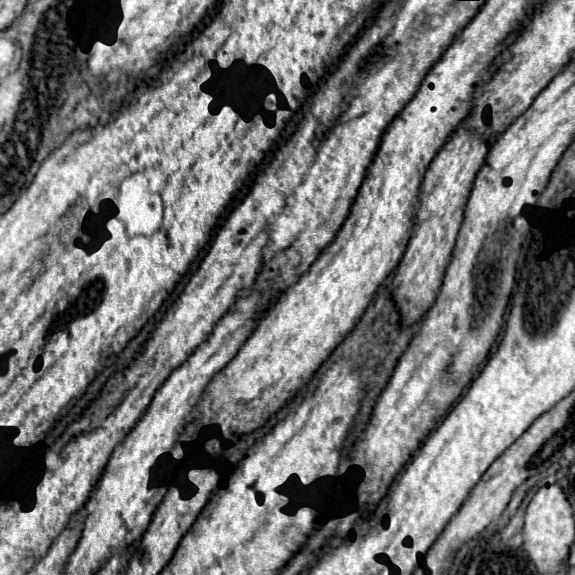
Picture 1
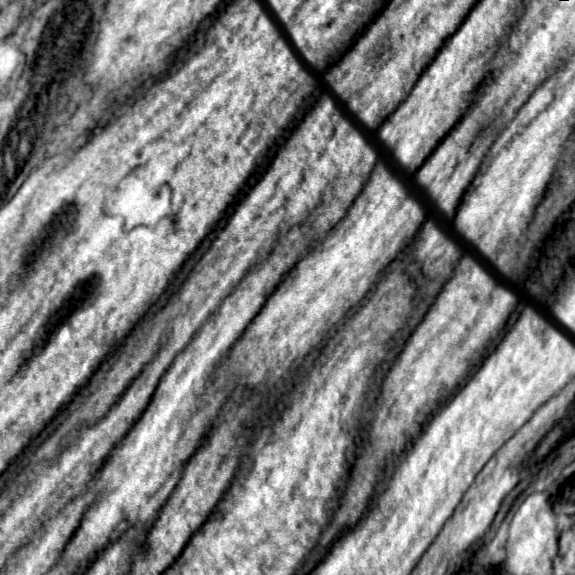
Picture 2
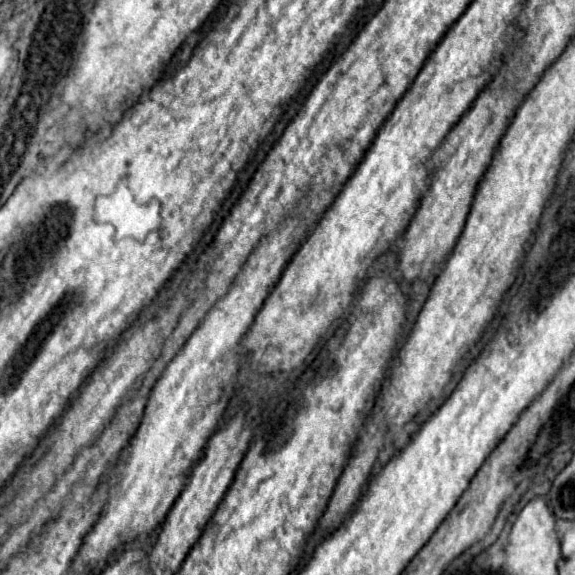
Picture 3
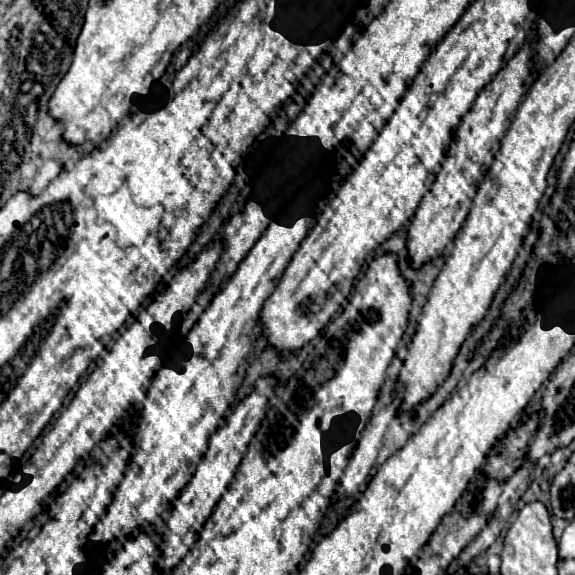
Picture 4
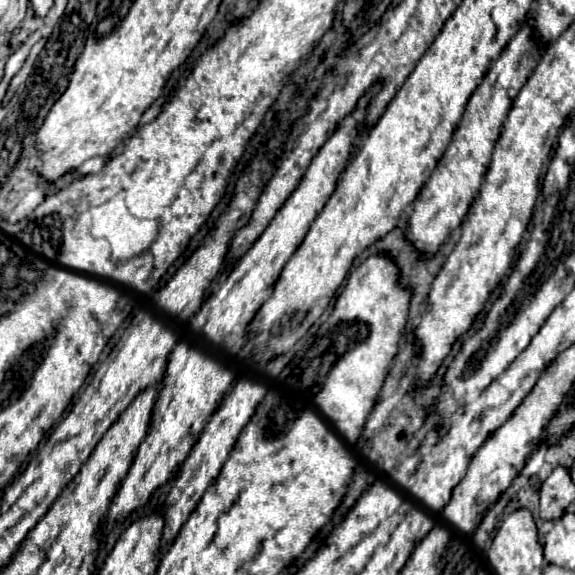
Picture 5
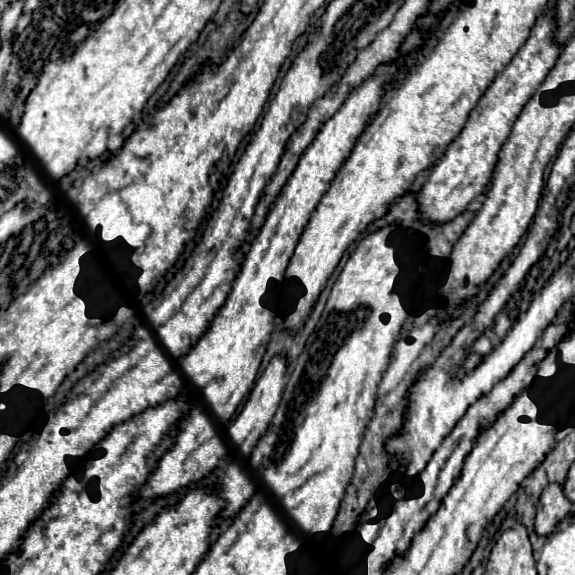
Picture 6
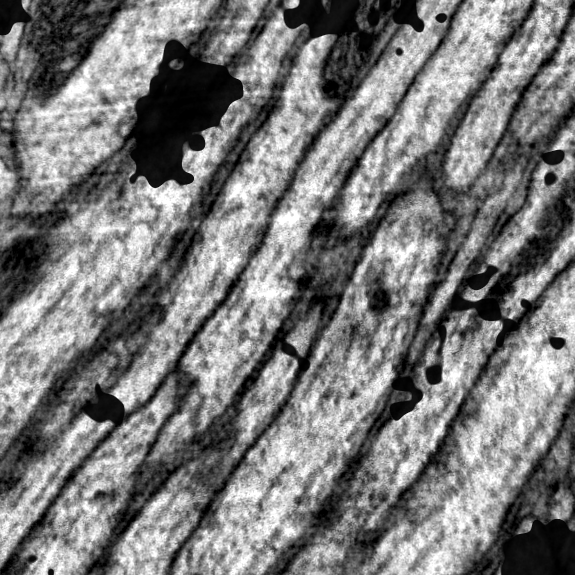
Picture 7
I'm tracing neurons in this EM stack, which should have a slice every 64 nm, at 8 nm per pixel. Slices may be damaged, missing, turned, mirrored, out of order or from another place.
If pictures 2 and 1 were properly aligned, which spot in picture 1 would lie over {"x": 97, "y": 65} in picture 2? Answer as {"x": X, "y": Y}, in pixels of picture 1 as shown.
{"x": 91, "y": 64}

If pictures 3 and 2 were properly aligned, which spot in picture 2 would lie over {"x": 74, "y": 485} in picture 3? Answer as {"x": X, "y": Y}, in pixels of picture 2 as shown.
{"x": 78, "y": 464}

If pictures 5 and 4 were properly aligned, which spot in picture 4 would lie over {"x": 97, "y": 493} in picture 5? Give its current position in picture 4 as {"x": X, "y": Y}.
{"x": 93, "y": 499}

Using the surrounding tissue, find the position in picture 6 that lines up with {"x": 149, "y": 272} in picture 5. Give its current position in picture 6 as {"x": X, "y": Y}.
{"x": 145, "y": 280}

